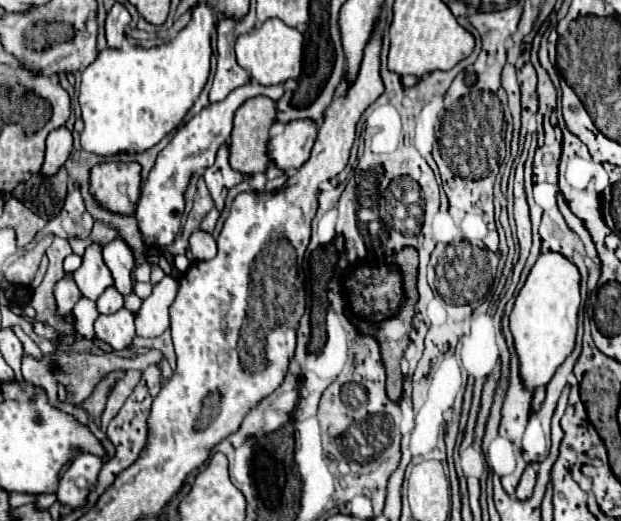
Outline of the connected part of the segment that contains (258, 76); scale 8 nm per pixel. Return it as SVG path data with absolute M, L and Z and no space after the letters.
M268 19L254 27L250 33L240 35L236 41L236 59L252 79L260 85L280 85L286 79L296 79L302 69L302 35L282 23L280 19Z

